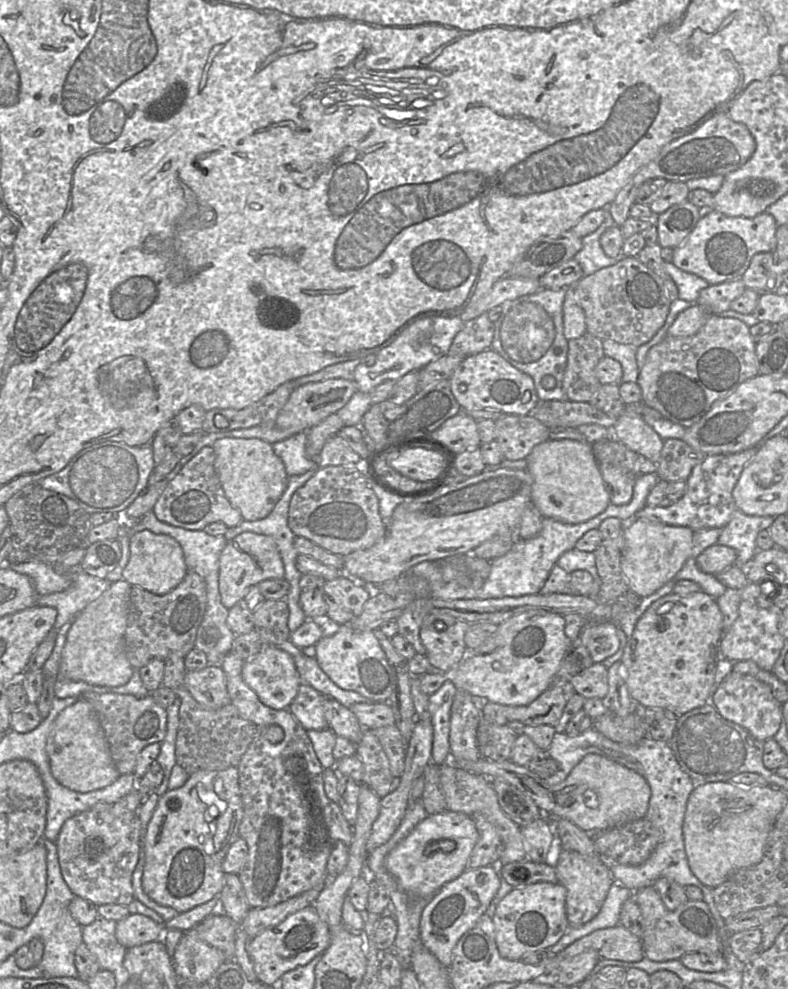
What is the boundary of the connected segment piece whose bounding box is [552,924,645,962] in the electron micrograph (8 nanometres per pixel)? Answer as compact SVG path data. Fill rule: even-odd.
M621 924L596 930L552 956L573 957L589 949L596 950L601 959L639 962L645 957L641 938Z

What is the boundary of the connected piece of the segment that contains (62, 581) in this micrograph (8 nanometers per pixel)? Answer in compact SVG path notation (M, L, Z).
M25 562L10 564L9 567L21 574L27 575L34 583L38 595L48 595L66 590L70 584L70 575L62 568L44 562Z

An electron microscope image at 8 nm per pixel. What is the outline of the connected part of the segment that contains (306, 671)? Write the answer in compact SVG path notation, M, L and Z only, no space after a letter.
M290 639L276 647L287 652L293 658L302 683L313 687L326 698L333 698L347 708L350 708L355 703L370 702L355 691L343 690L338 687L320 668L316 658L305 655Z

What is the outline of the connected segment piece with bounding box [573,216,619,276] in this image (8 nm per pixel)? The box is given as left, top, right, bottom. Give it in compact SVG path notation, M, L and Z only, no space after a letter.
M606 217L604 222L592 233L582 238L582 248L573 257L582 268L584 276L591 275L596 271L615 264L619 259L608 257L600 244L601 235L615 222Z

